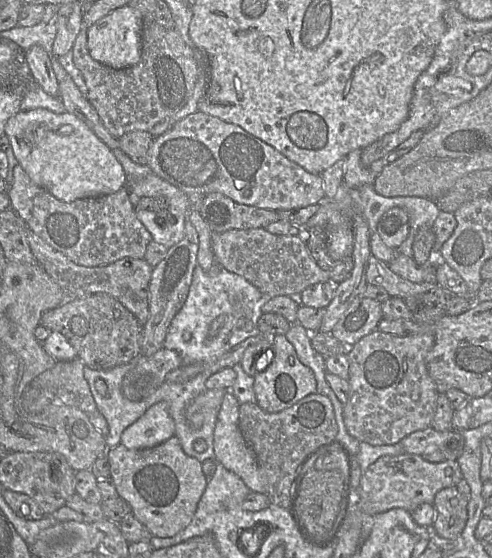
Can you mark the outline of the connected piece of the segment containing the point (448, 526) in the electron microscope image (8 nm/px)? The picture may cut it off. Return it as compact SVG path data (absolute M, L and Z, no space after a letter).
M457 487L440 490L434 498L432 532L445 539L456 539L463 532L468 519L468 499Z

